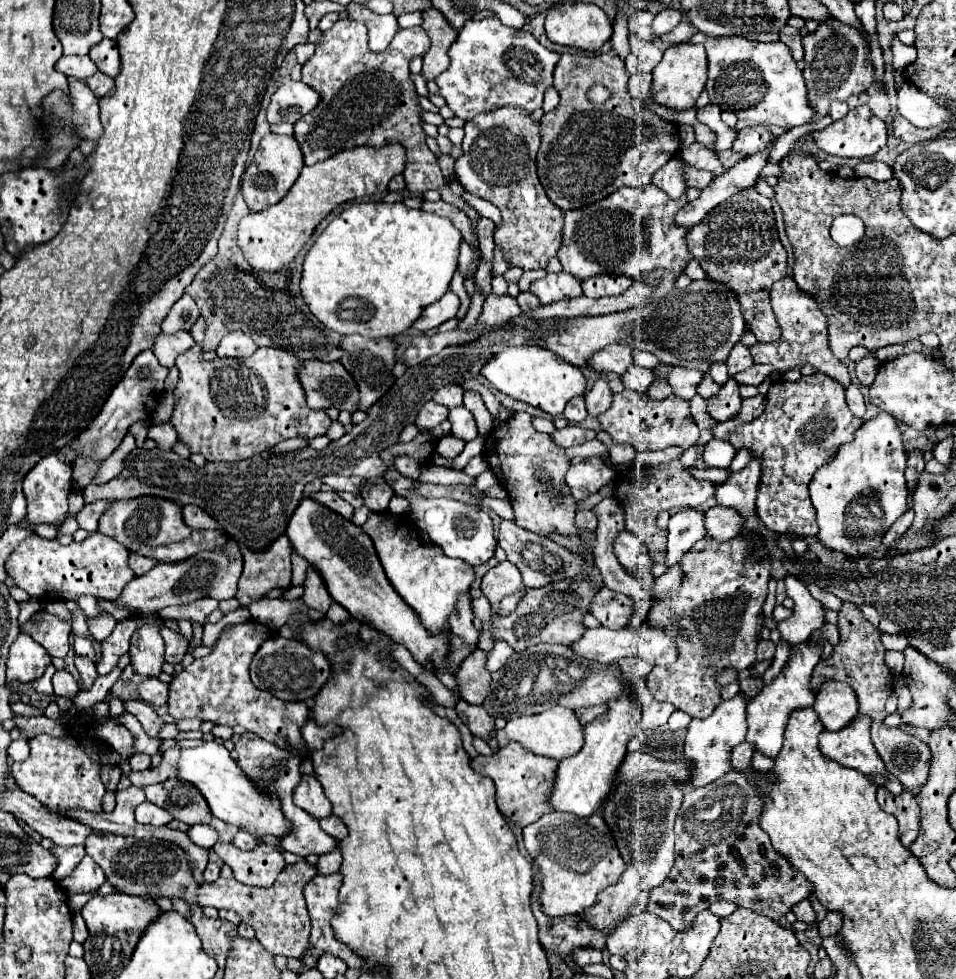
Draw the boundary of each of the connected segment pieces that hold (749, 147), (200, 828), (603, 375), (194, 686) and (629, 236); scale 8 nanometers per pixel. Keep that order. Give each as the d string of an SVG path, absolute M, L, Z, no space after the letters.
M752 126L752 128L742 128L736 136L736 142L732 144L734 152L740 154L752 154L752 152L762 152L774 136L766 126Z
M196 824L196 826L192 826L188 830L188 836L190 836L190 840L196 846L202 846L206 850L210 850L218 842L218 830L212 828L210 824Z
M598 372L598 380L594 382L592 390L584 398L586 398L586 410L590 416L598 416L600 412L606 412L606 408L612 404L612 398L614 398L608 382L608 372Z
M256 620L244 624L228 624L220 632L212 652L204 658L196 658L170 682L168 714L176 720L200 716L202 720L212 720L214 724L238 724L270 742L278 744L280 740L288 738L292 748L300 748L300 744L304 744L304 740L300 740L300 728L308 718L306 704L284 702L268 692L258 690L248 674L250 662L266 638L270 638L270 630Z
M648 184L648 186L640 186L640 188L622 186L616 192L612 192L610 196L606 196L590 206L584 206L578 210L566 210L564 228L562 228L562 246L558 250L562 270L576 276L578 280L588 280L588 278L600 276L600 274L620 274L620 276L628 276L632 280L640 280L640 282L652 286L652 294L646 300L646 306L656 304L670 290L674 290L676 278L684 272L684 268L692 260L690 250L686 246L688 228L678 226L674 222L676 212L686 202L688 202L686 196L682 196L680 200L672 200L668 194L664 194L662 188Z

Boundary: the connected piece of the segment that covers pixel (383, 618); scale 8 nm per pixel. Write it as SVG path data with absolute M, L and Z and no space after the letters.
M304 496L288 522L286 536L290 538L296 554L322 576L334 602L344 606L352 618L360 622L364 620L368 626L406 646L418 664L424 664L424 660L430 658L434 668L452 672L452 668L444 662L448 654L448 636L428 636L428 632L424 632L422 624L416 620L416 612L412 612L412 608L408 608L408 604L396 596L392 584L388 584L372 540L362 532L360 526L344 520L344 516L332 512L324 504Z

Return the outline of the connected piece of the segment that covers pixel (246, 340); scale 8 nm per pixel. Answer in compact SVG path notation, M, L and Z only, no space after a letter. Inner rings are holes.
M228 332L216 350L220 358L222 356L252 356L252 352L254 352L254 342L244 332Z

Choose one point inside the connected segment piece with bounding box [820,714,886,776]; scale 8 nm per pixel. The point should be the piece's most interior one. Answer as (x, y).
(852, 746)

